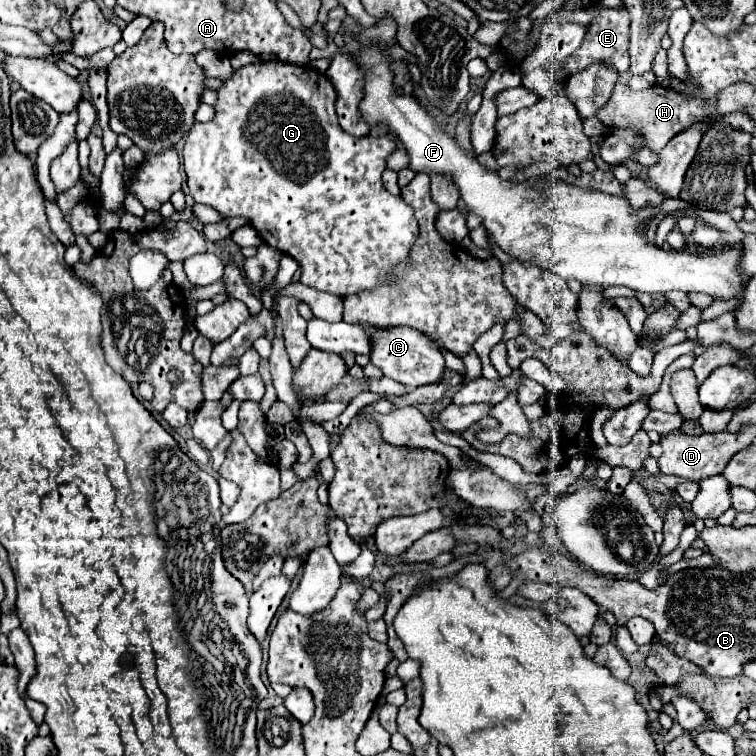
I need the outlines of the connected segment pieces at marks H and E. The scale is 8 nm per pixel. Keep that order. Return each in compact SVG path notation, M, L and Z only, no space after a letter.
M625 83L615 85L611 99L597 113L597 119L603 125L609 125L613 129L619 129L619 127L639 129L645 135L645 145L653 151L661 151L671 141L671 137L675 137L683 129L689 129L693 123L703 121L703 117L709 117L709 115L707 115L707 105L701 99L681 95L681 93L661 87L661 85L633 91Z
M601 9L601 13L589 23L587 35L583 39L583 45L569 57L567 61L567 71L569 75L583 71L587 65L599 61L609 67L615 67L619 73L625 73L629 69L629 13L627 11L617 11L617 9Z

